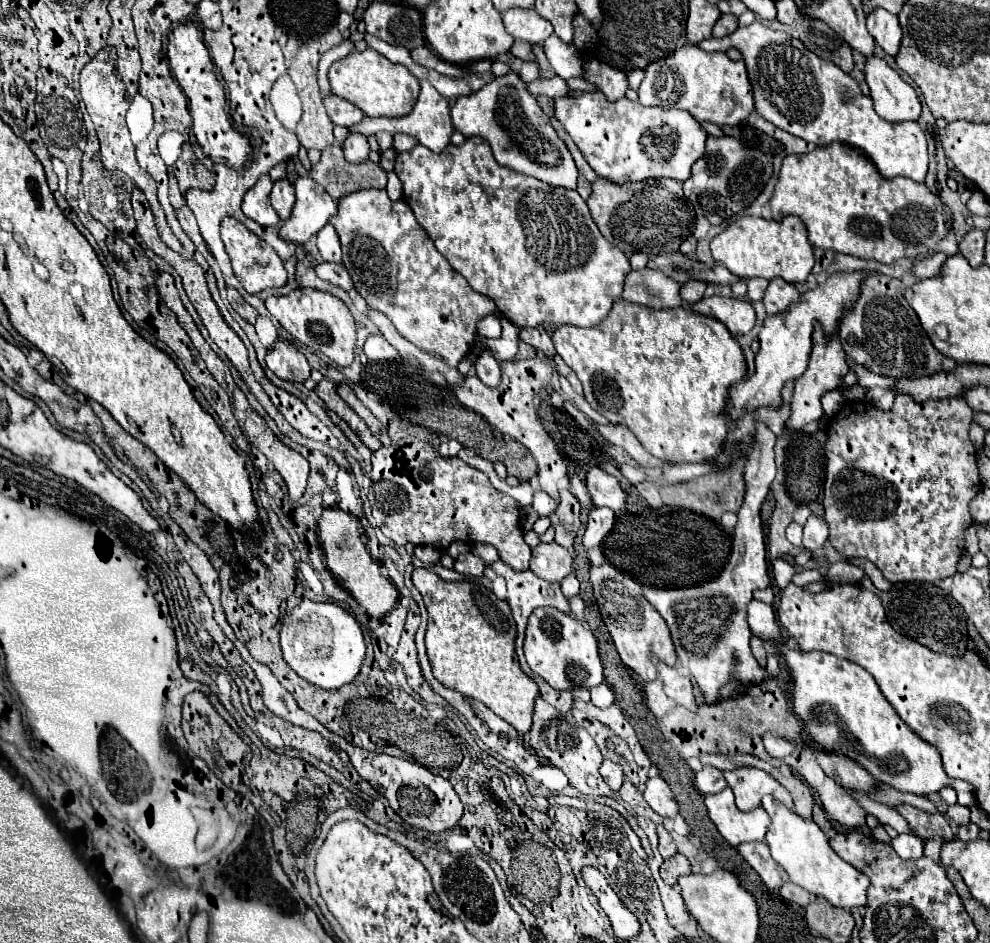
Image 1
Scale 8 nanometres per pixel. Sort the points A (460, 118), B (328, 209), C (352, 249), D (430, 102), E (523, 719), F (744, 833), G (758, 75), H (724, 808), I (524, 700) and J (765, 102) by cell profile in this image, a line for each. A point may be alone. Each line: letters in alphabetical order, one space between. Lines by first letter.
A
B
C
D
E I
F H
G J

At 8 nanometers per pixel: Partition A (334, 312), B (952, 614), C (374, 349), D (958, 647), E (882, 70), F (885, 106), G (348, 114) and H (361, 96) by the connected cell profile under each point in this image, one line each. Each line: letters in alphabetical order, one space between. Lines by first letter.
A
B D
C
E F
G
H

